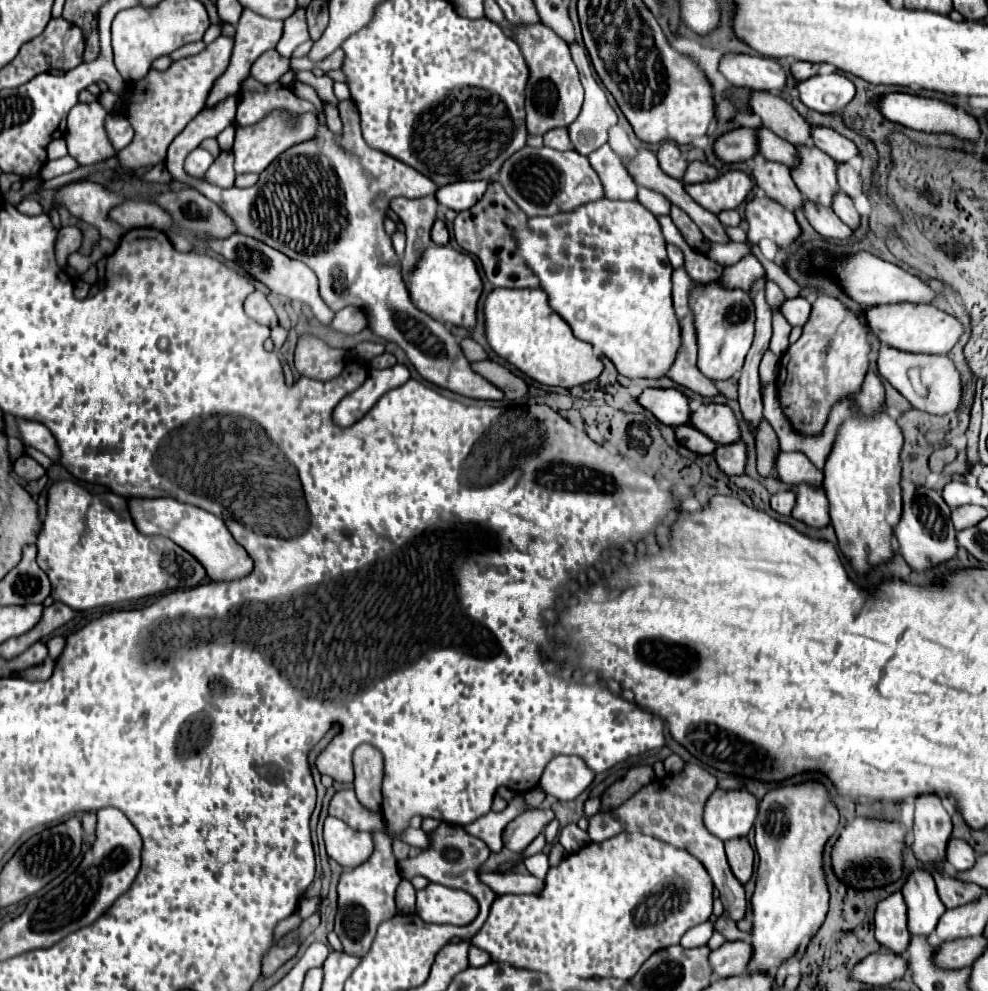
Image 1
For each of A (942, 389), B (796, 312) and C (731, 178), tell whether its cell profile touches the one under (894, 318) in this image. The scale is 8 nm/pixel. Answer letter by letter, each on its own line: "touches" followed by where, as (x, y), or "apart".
A: touches (912, 352)
B: apart
C: apart

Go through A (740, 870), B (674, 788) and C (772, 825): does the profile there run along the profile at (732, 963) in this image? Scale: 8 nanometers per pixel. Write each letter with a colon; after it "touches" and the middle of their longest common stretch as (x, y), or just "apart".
A: apart
B: touches (738, 939)
C: touches (749, 957)

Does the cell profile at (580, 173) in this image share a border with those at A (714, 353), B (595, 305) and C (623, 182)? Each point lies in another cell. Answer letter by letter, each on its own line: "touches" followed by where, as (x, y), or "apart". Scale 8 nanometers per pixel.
A: apart
B: touches (567, 211)
C: touches (598, 176)

